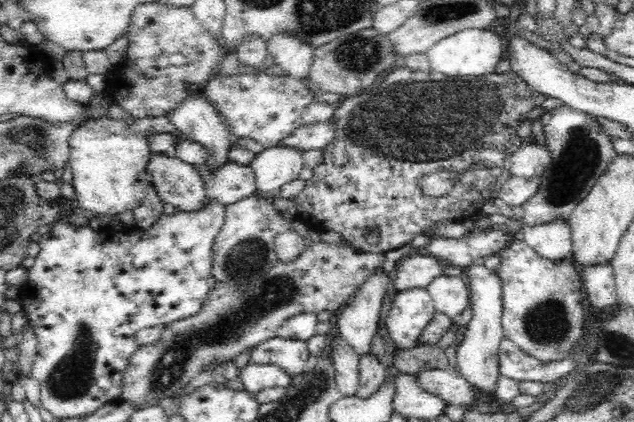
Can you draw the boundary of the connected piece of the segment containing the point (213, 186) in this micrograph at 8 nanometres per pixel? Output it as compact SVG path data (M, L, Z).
M229 161L217 167L208 179L208 201L221 202L224 206L231 206L241 199L247 199L247 195L251 195L257 189L254 171L250 165L242 166Z

